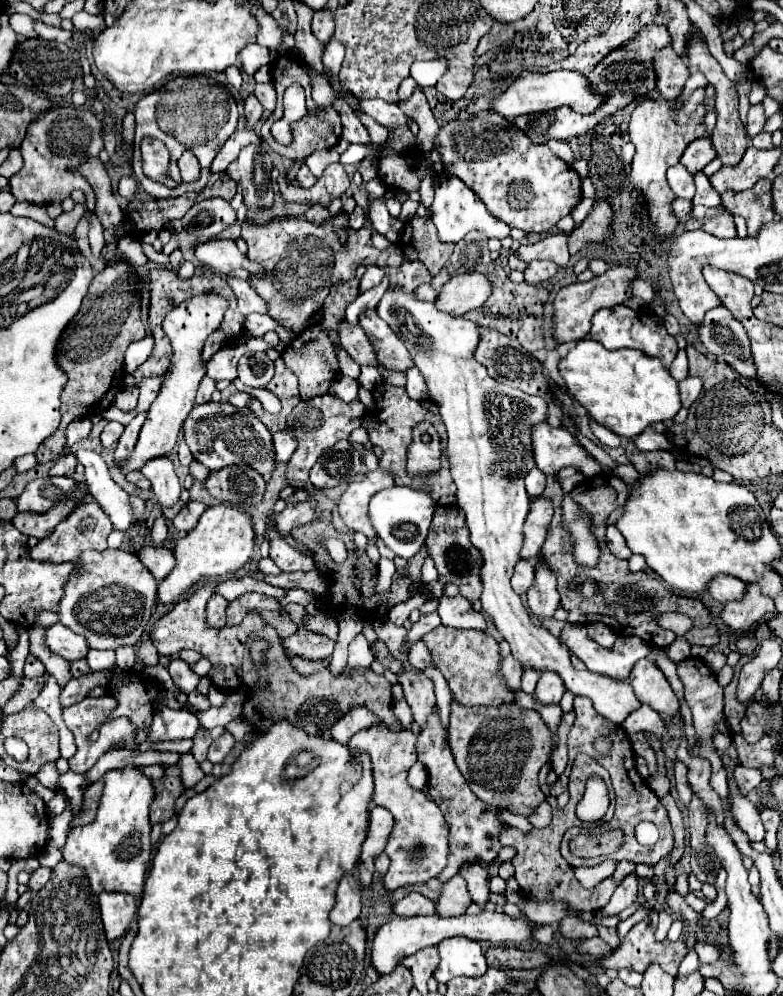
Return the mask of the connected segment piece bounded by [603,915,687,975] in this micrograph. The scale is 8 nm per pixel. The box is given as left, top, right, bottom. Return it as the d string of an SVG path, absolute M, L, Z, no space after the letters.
M657 915L643 919L641 923L633 925L631 931L625 935L623 943L603 959L605 969L633 969L643 973L651 963L659 963L667 973L675 975L681 959L687 955L685 943L677 941L657 941L655 939Z

